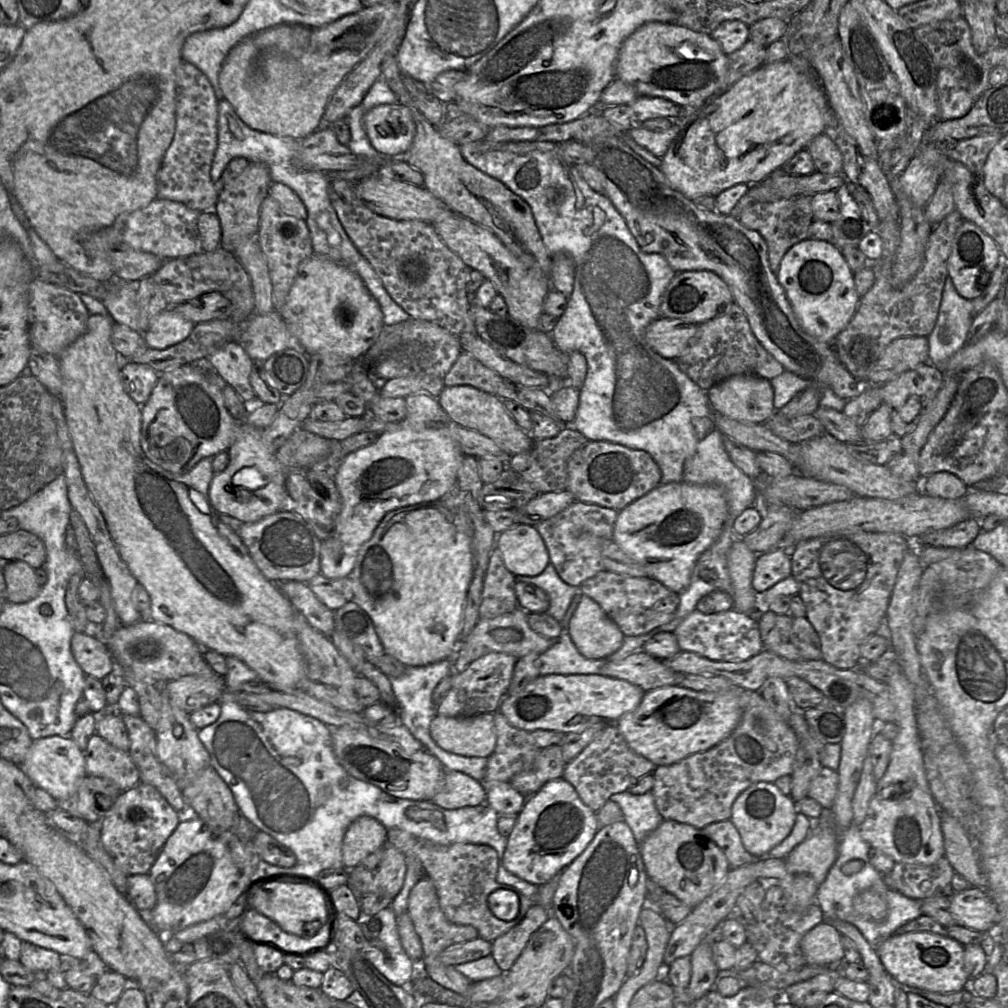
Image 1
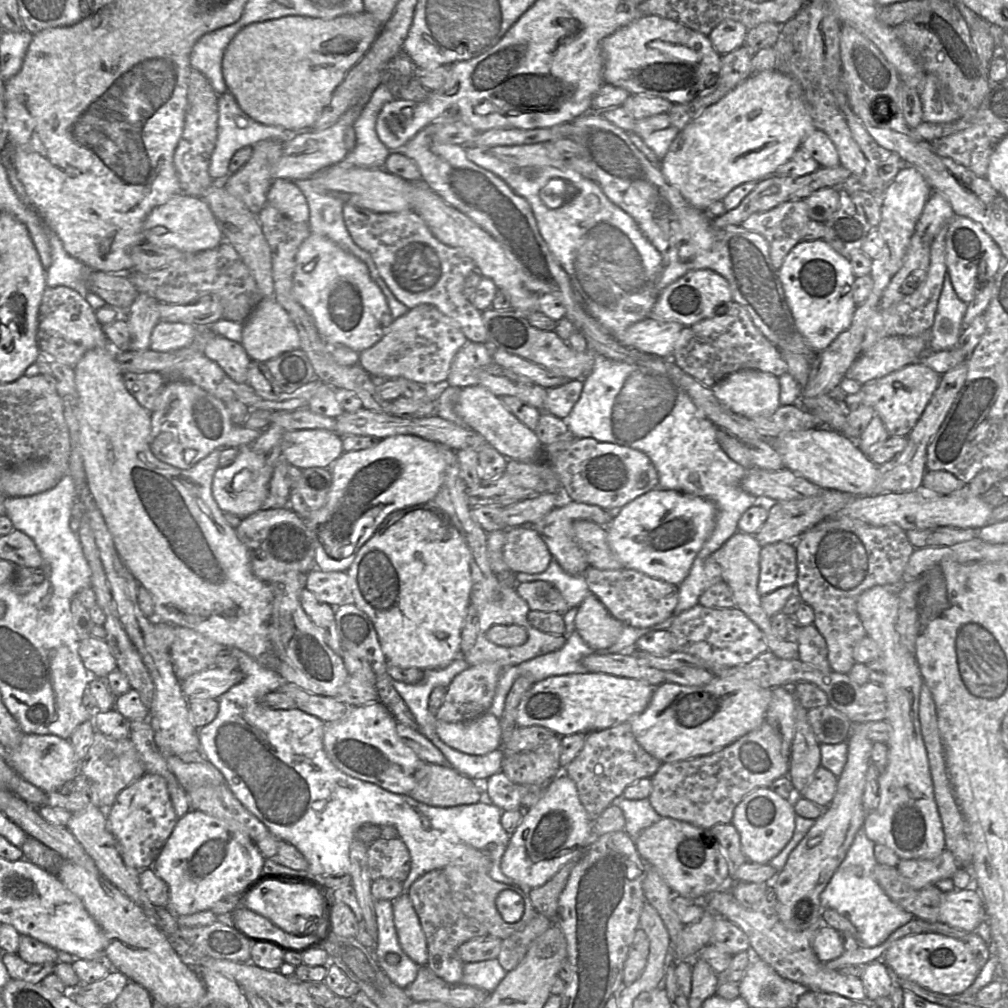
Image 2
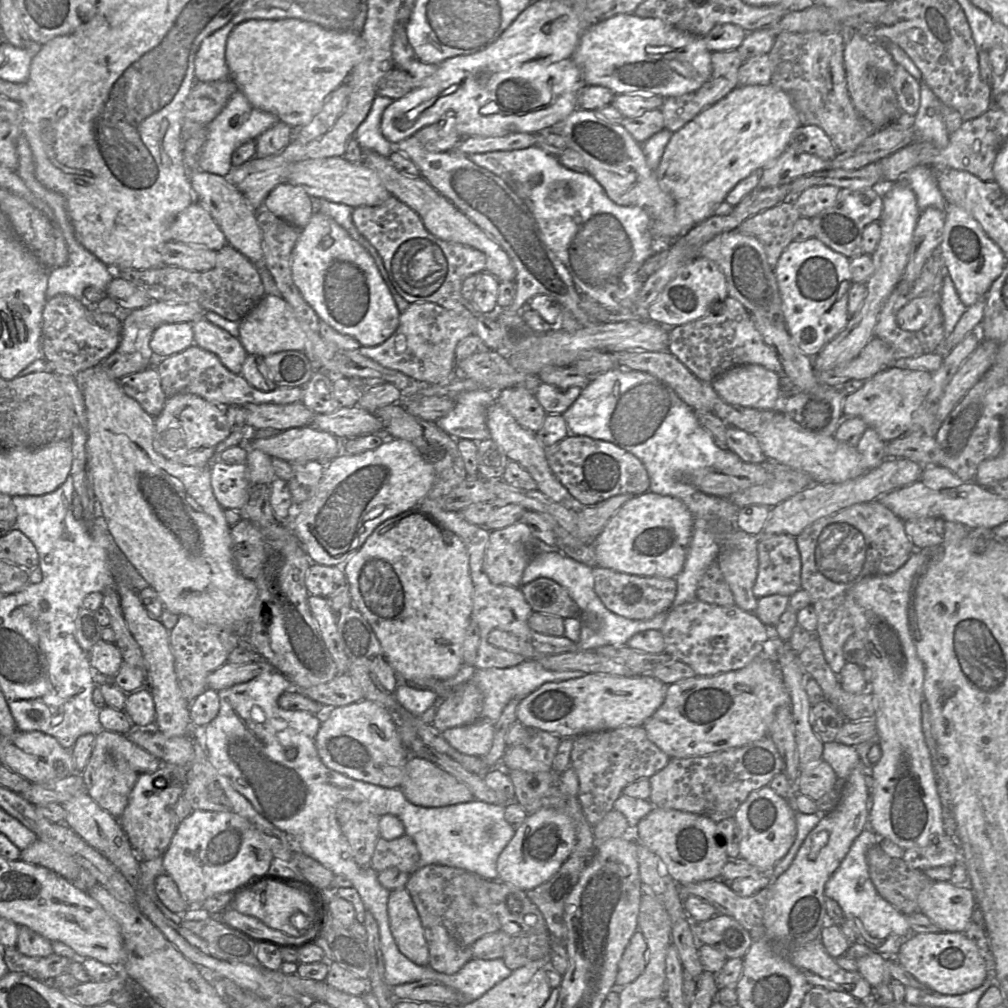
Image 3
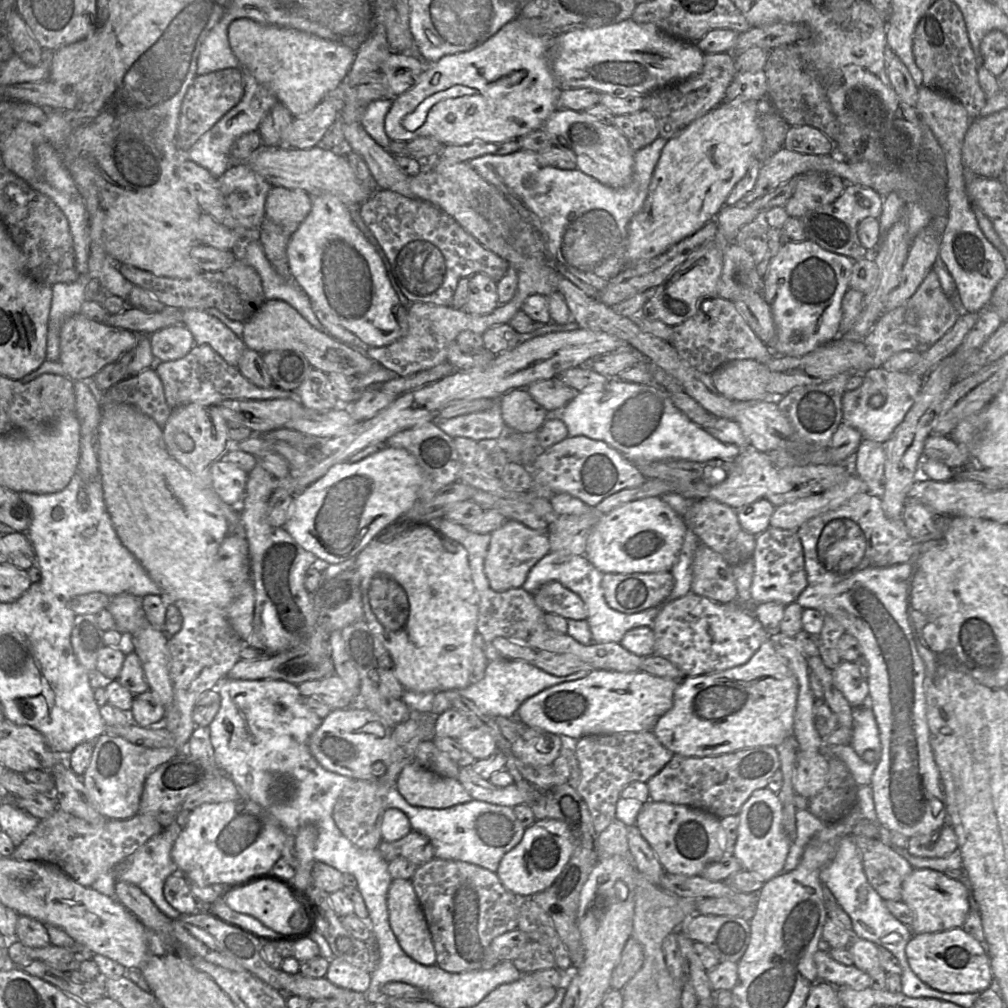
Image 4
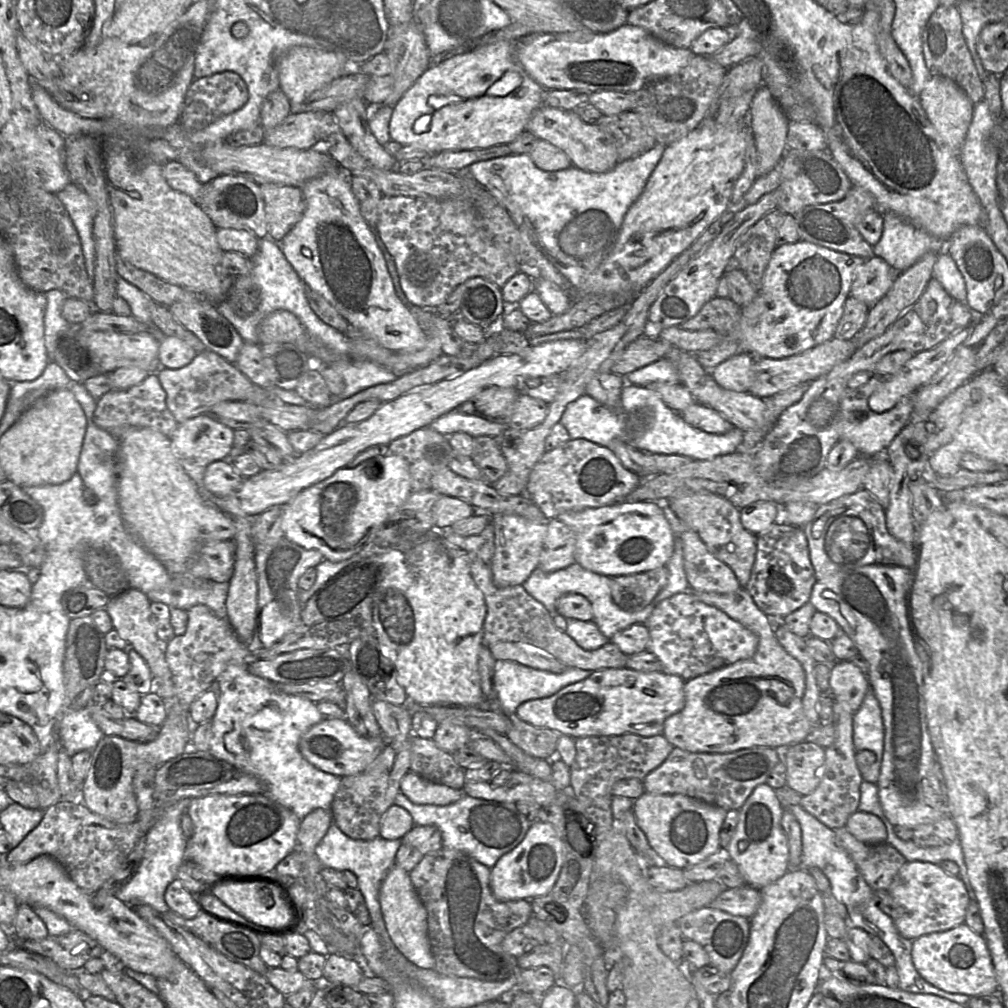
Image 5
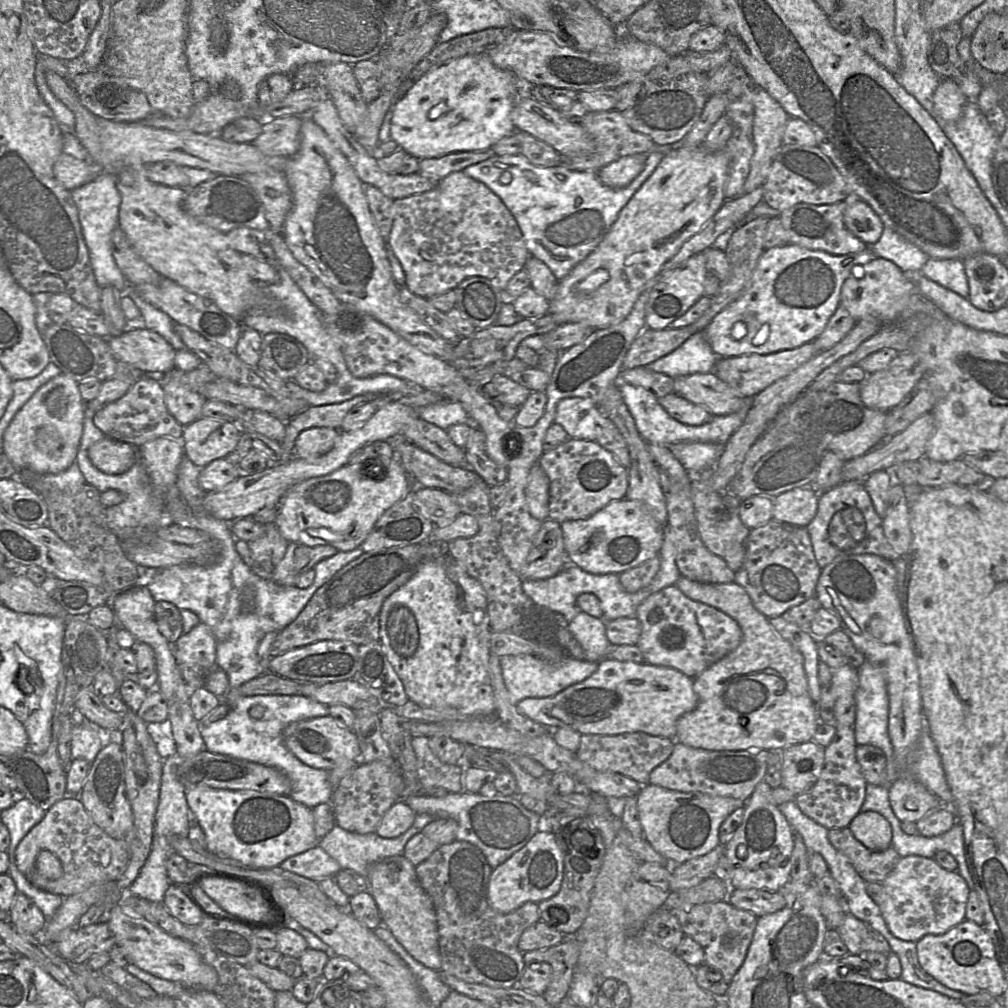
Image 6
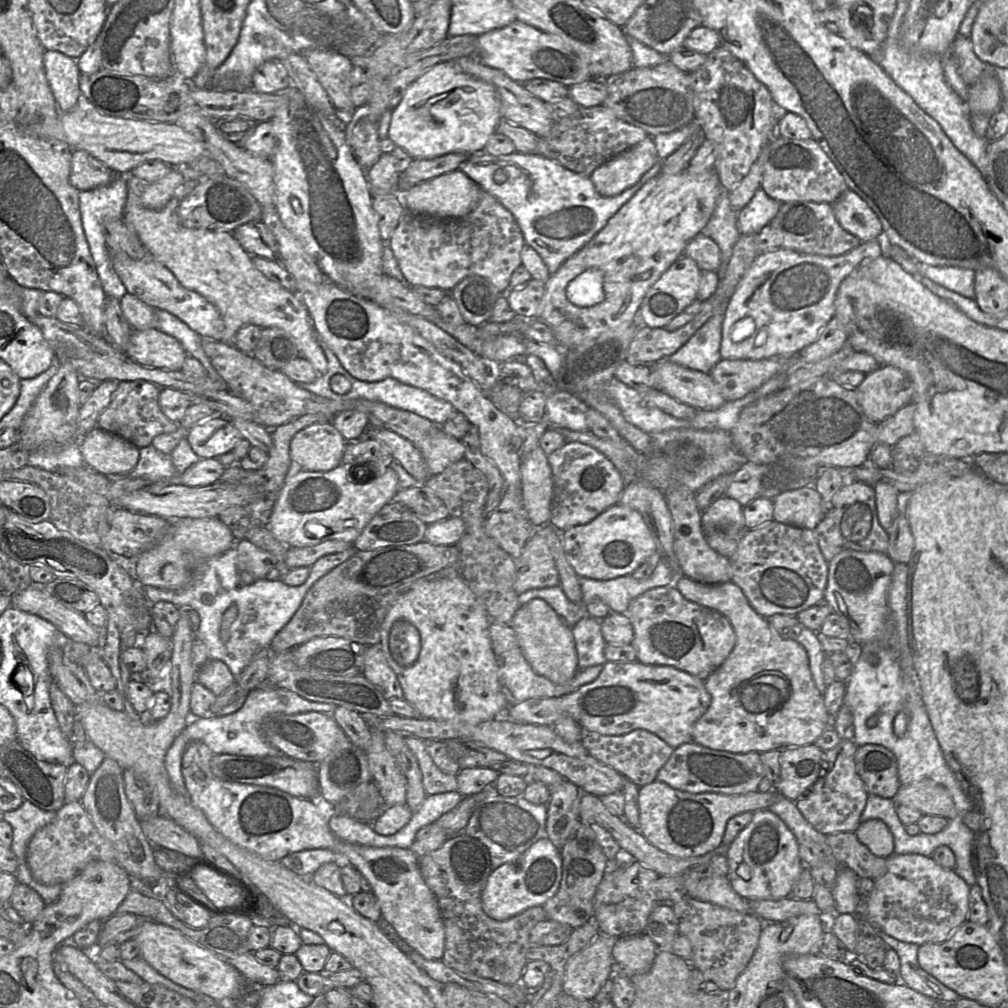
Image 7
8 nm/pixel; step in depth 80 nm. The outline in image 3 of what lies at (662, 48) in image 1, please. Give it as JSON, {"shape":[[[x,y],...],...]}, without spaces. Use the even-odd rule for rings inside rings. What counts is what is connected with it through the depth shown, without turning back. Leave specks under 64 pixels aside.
{"shape":[[[619,14],[603,22],[597,22],[584,30],[581,35],[578,46],[575,50],[573,59],[576,65],[580,68],[584,84],[586,85],[599,85],[609,88],[615,94],[639,94],[639,95],[656,95],[662,98],[676,97],[688,94],[698,90],[705,84],[712,74],[711,63],[712,52],[707,48],[704,37],[697,36],[680,29],[677,29],[661,19],[658,18],[641,18],[635,14]],[[668,46],[673,51],[664,53],[662,47]]]}

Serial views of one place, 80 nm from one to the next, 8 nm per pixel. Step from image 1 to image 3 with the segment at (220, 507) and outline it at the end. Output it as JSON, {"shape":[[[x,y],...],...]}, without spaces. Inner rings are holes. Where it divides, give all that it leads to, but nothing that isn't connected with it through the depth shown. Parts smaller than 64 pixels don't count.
{"shape":[[[218,460],[210,470],[211,487],[223,509],[239,511],[248,499],[249,471],[245,463],[227,464]]]}

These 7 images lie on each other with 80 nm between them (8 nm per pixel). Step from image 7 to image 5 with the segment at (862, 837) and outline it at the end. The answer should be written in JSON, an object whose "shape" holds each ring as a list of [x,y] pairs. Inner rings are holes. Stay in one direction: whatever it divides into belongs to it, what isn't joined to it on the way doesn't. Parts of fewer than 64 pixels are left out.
{"shape":[[[856,811],[848,819],[845,828],[854,837],[865,844],[886,843],[887,829],[884,822],[876,815]]]}

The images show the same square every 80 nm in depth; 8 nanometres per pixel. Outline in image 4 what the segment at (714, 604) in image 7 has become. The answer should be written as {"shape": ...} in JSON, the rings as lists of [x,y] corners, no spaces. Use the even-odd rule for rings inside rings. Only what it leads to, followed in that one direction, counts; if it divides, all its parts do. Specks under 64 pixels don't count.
{"shape":[[[770,639],[743,665],[678,682],[672,709],[652,730],[674,754],[703,758],[760,746],[777,747],[794,735],[798,682]]]}

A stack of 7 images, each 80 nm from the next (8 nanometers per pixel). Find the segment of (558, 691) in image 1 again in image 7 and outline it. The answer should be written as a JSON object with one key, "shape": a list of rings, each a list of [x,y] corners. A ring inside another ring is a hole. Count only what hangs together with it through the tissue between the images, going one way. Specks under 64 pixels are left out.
{"shape":[[[607,661],[593,682],[560,697],[512,703],[501,717],[521,724],[542,726],[554,726],[561,718],[571,717],[586,733],[601,735],[622,735],[644,729],[675,749],[692,741],[693,726],[707,711],[710,702],[704,681],[675,667],[645,665],[637,661]]]}

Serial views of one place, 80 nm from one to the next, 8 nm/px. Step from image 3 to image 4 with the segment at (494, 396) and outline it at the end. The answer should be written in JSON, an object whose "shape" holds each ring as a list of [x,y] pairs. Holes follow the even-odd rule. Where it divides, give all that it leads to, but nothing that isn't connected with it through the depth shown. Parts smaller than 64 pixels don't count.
{"shape":[[[498,401],[485,411],[451,418],[437,417],[433,422],[452,438],[467,437],[477,442],[482,439],[499,439],[506,426]]]}

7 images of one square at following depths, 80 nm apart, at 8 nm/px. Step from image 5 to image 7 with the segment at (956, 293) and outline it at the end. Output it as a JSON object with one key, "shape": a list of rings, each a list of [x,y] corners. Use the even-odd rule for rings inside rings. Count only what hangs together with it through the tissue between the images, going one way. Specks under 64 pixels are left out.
{"shape":[[[922,266],[922,276],[963,297],[974,299],[975,271],[952,266]]]}

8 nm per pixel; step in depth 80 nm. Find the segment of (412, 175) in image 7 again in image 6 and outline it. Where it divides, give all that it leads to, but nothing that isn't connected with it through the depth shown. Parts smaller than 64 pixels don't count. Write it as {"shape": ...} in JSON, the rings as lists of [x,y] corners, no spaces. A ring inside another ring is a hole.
{"shape":[[[490,147],[486,150],[460,151],[439,157],[420,159],[419,173],[441,180],[454,172],[463,171],[467,166],[487,160],[495,155]]]}

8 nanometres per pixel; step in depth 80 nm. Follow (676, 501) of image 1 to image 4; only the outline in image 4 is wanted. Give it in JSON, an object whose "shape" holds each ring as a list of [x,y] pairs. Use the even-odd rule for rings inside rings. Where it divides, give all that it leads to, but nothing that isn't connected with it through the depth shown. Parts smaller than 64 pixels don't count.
{"shape":[[[660,497],[627,502],[603,515],[592,528],[585,557],[602,573],[654,573],[670,571],[687,531],[682,516]]]}

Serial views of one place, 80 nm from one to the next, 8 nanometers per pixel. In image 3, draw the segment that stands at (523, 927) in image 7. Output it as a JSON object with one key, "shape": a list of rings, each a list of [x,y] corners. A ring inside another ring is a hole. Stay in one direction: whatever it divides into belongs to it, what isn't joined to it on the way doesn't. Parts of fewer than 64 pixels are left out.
{"shape":[[[430,864],[413,872],[406,884],[416,910],[419,914],[424,936],[429,949],[429,966],[437,972],[452,975],[473,959],[472,946],[480,938],[500,931],[498,917],[474,903],[474,893],[480,888],[480,879],[476,874],[460,868]]]}

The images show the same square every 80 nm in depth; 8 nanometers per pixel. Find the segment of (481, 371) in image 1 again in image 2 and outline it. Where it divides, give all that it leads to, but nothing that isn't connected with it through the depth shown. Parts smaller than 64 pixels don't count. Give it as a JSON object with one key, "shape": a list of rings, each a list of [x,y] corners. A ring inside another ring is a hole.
{"shape":[[[467,341],[456,353],[446,382],[449,386],[460,388],[479,385],[474,370],[491,362],[491,348],[486,343]]]}

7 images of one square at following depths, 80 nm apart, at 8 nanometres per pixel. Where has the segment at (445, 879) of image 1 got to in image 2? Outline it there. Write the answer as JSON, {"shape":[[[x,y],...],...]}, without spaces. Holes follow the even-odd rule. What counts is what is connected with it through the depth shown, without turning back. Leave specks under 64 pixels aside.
{"shape":[[[469,849],[464,852],[462,856],[445,866],[442,871],[447,877],[453,901],[463,914],[482,923],[487,928],[488,935],[503,940],[513,933],[522,930],[535,916],[537,911],[533,907],[528,890],[525,887],[493,880],[489,875],[490,868],[491,858],[486,852],[477,849]],[[504,890],[513,890],[523,898],[524,911],[522,917],[517,922],[505,922],[497,910],[497,896]]]}

